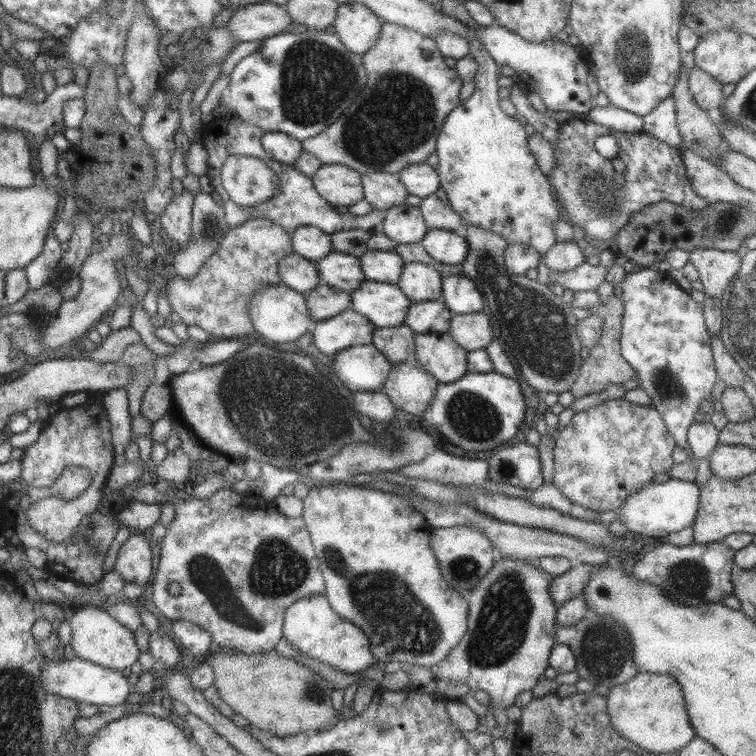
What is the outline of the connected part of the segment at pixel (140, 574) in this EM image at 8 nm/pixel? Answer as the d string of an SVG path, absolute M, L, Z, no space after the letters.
M131 531L129 538L118 550L113 571L121 577L125 584L132 582L144 587L153 574L147 537L147 532Z

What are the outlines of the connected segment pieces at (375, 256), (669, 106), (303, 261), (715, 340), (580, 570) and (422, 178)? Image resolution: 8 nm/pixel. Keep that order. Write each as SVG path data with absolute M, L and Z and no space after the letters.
M369 250L359 256L364 277L375 282L397 284L403 261L395 251Z
M672 95L661 101L654 110L642 117L642 131L667 146L680 148L682 144L675 120L675 100Z
M295 252L281 258L278 271L281 282L300 293L306 294L321 282L316 263Z
M712 336L710 341L712 355L716 370L716 378L722 380L725 386L731 388L742 388L746 374L739 368L739 365L728 353L724 344L720 341L720 336Z
M576 562L567 572L553 577L547 585L547 591L549 591L549 597L555 603L555 607L559 607L565 601L581 594L588 581L589 572L595 570L595 567Z
M427 162L407 165L397 174L405 191L420 199L434 194L440 188L438 174Z

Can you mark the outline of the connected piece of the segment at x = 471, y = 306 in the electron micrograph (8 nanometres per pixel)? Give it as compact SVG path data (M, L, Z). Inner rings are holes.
M444 274L442 303L455 315L481 312L483 298L474 281L458 274Z

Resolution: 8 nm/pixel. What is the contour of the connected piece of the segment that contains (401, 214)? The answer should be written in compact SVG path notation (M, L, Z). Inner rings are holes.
M401 203L385 211L379 230L396 244L419 242L429 230L418 206Z

